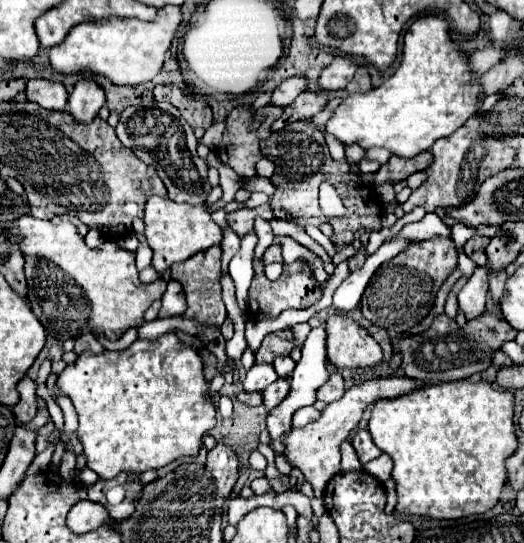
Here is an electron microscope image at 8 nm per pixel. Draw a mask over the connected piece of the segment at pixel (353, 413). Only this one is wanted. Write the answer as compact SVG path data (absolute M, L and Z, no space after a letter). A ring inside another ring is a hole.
M381 378L381 380L371 380L371 382L363 382L357 384L353 388L349 388L341 400L331 402L319 420L307 424L305 428L293 428L285 440L283 440L283 456L285 460L293 466L299 468L303 472L303 476L307 478L307 482L313 486L313 492L317 498L323 496L325 484L341 472L341 442L349 436L349 432L359 424L359 418L365 410L365 406L381 400L381 398L397 398L403 396L405 392L411 392L415 388L419 388L421 382L411 380L411 378Z

